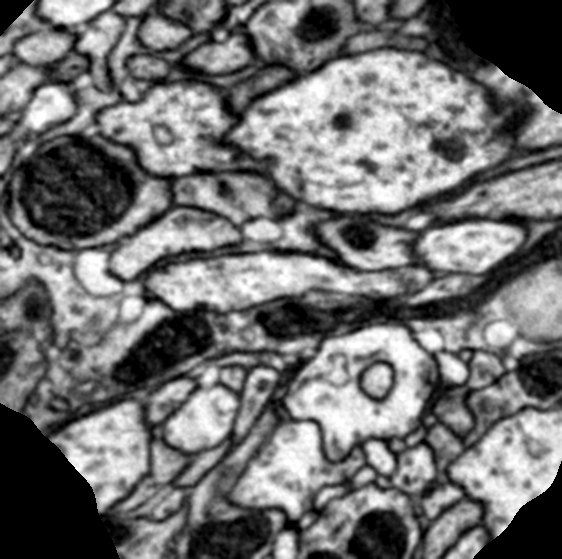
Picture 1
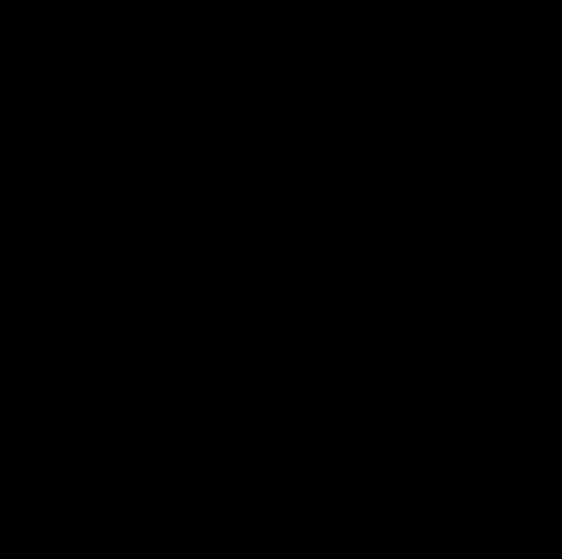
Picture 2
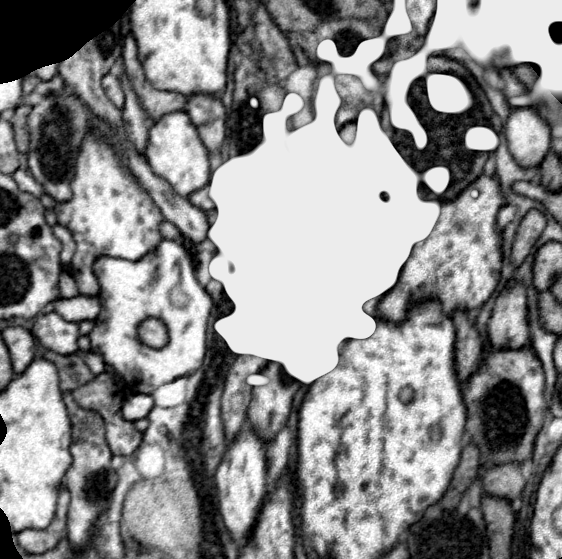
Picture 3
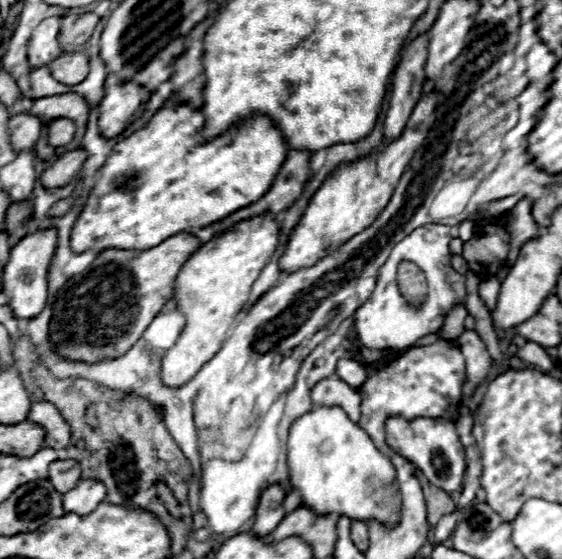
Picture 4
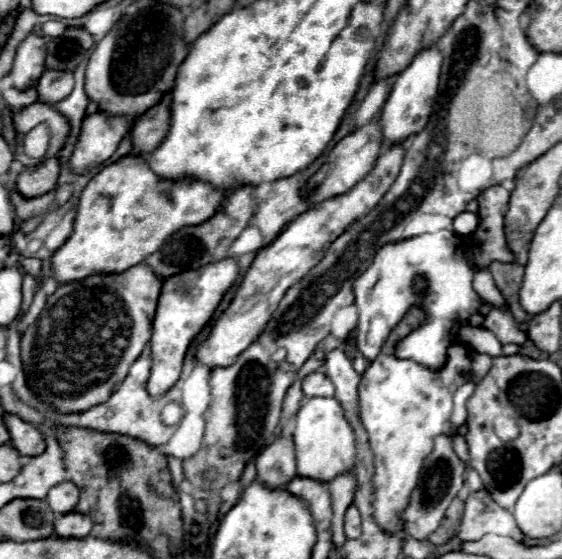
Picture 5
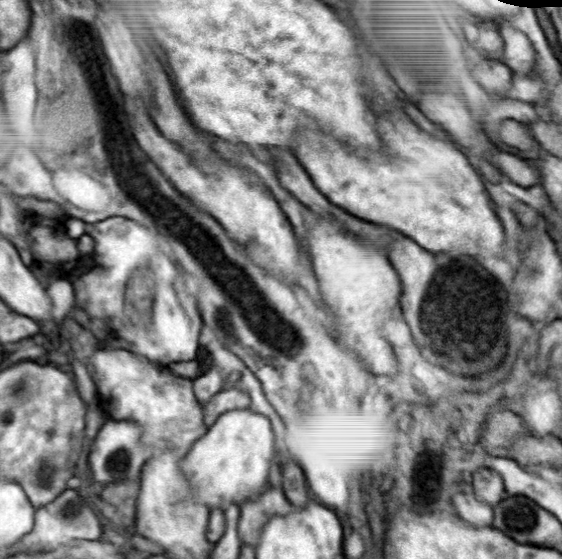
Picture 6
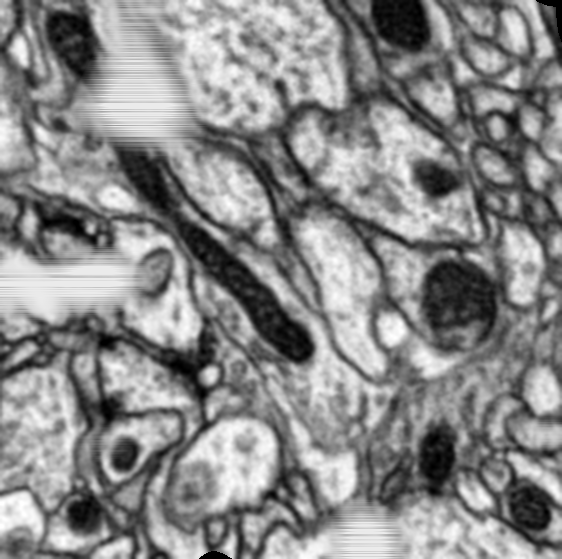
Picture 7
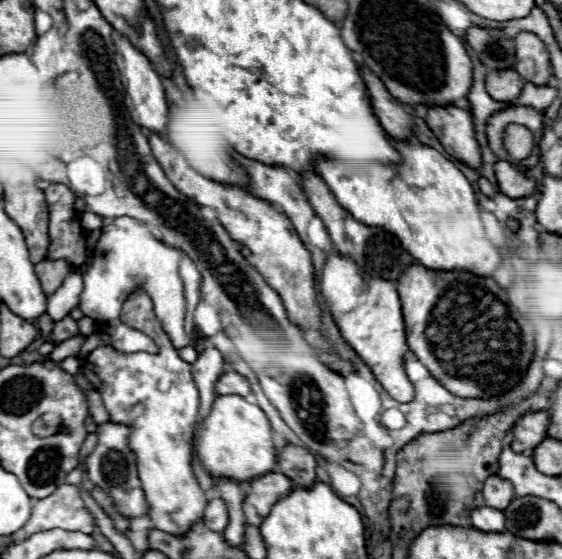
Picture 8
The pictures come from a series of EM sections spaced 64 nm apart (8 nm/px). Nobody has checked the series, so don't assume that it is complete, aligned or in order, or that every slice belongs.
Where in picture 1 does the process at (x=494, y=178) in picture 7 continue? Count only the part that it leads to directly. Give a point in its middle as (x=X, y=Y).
(x=158, y=34)

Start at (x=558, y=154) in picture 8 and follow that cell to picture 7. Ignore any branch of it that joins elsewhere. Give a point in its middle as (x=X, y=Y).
(x=529, y=119)

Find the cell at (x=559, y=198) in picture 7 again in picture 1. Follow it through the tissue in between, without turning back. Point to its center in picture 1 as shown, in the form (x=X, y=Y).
(x=42, y=49)

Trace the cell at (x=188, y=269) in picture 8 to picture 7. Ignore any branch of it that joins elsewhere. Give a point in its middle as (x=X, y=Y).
(x=168, y=320)

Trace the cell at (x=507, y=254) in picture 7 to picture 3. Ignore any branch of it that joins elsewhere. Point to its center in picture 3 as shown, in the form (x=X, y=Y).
(x=527, y=137)

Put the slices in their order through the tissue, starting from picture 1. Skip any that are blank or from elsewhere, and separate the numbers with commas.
1, 3, 5, 8, 6, 4, 7

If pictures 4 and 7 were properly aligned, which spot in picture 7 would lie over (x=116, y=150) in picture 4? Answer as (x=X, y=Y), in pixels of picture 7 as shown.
(x=447, y=149)

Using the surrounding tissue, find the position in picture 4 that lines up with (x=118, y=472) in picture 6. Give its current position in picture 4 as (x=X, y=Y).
(x=441, y=479)

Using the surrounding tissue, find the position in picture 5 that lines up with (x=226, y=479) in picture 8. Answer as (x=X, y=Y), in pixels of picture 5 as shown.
(x=341, y=486)

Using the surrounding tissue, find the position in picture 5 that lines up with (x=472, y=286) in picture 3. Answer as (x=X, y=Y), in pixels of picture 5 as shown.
(x=111, y=193)

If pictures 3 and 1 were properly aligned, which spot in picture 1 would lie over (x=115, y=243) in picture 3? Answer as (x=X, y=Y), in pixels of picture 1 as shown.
(x=308, y=447)

